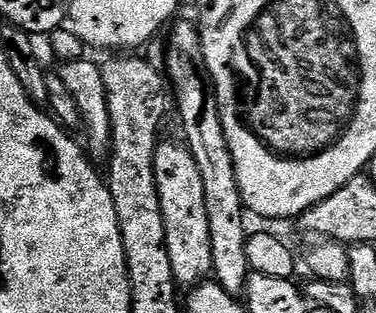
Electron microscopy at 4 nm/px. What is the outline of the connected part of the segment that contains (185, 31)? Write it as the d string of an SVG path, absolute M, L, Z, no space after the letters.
M177 22L169 27L170 43L166 46L164 74L172 87L173 97L174 94L178 97L178 118L182 121L181 137L184 139L184 145L192 152L196 168L200 168L200 180L204 180L208 232L212 232L212 278L229 294L238 296L245 291L246 281L252 273L246 259L248 211L242 203L232 152L224 136L218 101L210 84L210 74L204 64L202 37L198 35L198 26L190 22Z

